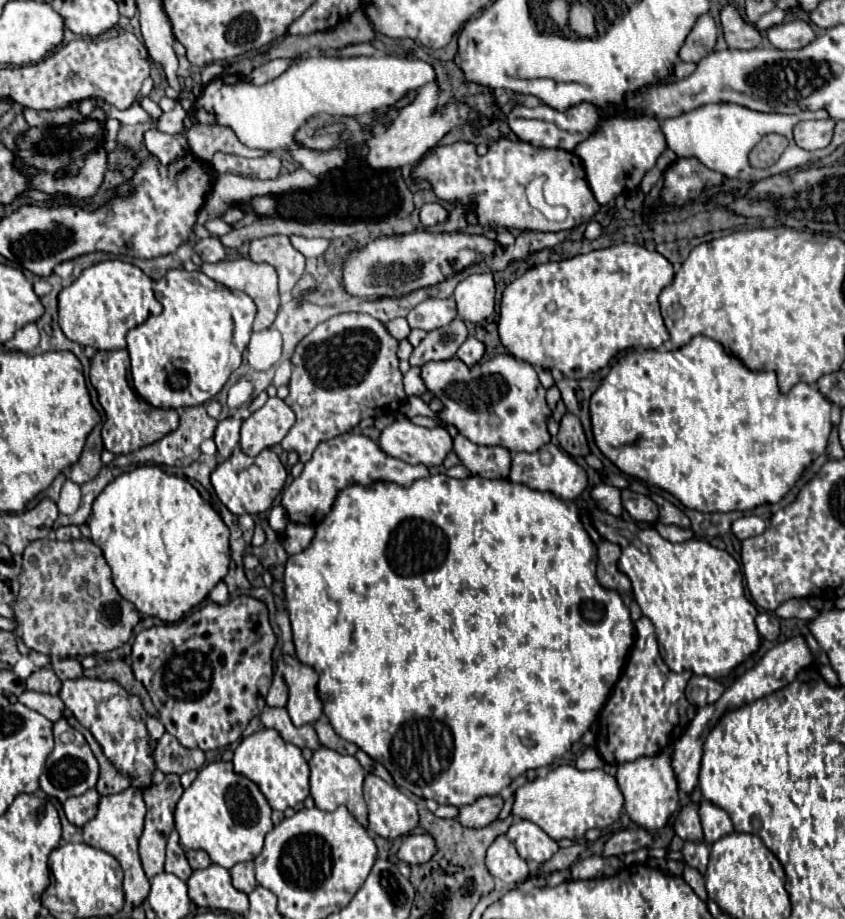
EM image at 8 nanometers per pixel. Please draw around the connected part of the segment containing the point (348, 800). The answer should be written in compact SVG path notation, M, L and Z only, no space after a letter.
M328 748L316 750L310 760L310 796L314 798L316 808L336 810L338 806L346 806L350 810L350 814L364 828L368 828L368 808L362 798L364 776L366 776L366 770L360 766L360 762L354 756L342 756Z

